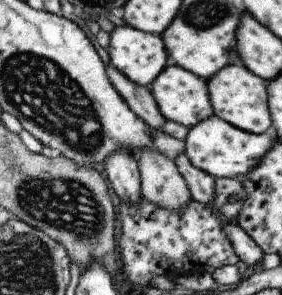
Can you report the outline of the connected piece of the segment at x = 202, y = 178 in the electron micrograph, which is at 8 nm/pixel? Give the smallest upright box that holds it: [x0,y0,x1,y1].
[175,152,216,207]

